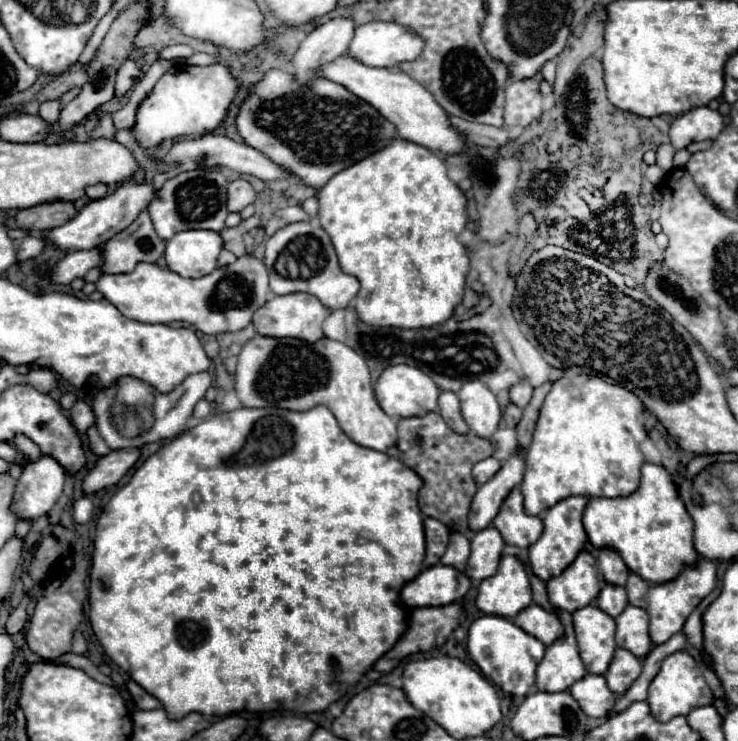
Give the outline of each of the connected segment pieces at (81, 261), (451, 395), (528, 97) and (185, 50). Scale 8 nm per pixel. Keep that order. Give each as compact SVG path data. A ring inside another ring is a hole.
M97 246L89 252L75 252L73 256L63 256L53 266L53 280L57 284L71 284L75 278L87 274L87 270L101 266L103 262L103 248Z
M441 392L437 404L439 404L439 414L443 416L443 420L445 420L455 432L459 432L459 434L467 434L467 432L469 432L469 428L467 428L463 416L461 416L461 412L459 412L459 398L457 398L455 392Z
M533 78L515 80L505 90L505 124L507 126L529 126L541 116L543 96L539 92L539 82Z
M175 44L175 46L167 46L167 48L163 48L163 50L159 50L159 58L167 58L167 60L171 60L171 58L177 58L177 56L193 56L193 48L191 46L187 46L187 44Z

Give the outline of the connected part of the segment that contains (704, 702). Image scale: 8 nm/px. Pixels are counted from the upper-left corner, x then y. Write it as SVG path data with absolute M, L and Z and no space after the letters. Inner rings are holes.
M677 650L671 656L667 656L661 664L659 674L653 678L653 682L649 686L647 704L651 708L651 714L655 718L659 718L659 722L667 722L675 716L687 716L693 708L711 706L715 702L715 698L703 678L703 670L705 670L705 666L697 658L693 658L687 650Z

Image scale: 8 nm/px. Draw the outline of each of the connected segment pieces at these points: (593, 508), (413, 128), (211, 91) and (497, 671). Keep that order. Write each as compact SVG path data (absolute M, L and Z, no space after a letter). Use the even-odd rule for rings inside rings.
M645 462L641 466L639 488L625 498L591 498L583 512L583 528L595 548L617 550L627 568L647 582L667 582L683 570L683 562L695 562L693 520L671 480L671 474L659 466Z
M343 54L335 58L333 62L327 62L317 68L317 76L323 76L331 82L337 82L351 90L357 98L363 98L371 106L375 106L389 122L395 122L397 132L401 138L411 140L419 146L425 146L439 154L455 154L455 150L463 150L465 142L451 130L449 118L445 110L431 98L431 92L427 92L419 82L403 74L397 66L395 68L371 68L361 64L349 54Z
M179 64L169 68L155 84L153 92L141 102L135 120L135 136L143 148L153 148L163 140L173 140L179 136L207 134L215 130L235 96L237 80L229 74L223 64L211 66L189 66Z
M481 616L469 626L467 652L483 676L497 684L503 692L513 696L527 696L535 684L535 668L545 654L545 646L535 636L509 622L509 618Z

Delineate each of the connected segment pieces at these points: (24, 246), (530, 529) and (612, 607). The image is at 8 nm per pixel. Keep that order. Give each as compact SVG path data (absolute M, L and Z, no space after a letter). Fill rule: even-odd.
M33 236L25 238L25 240L21 242L21 246L19 246L19 252L17 252L19 264L25 262L25 260L31 260L31 258L35 258L35 256L39 256L39 254L43 252L43 248L45 248L45 244L43 244L39 238L33 238Z
M517 486L503 500L503 506L493 520L493 526L501 532L505 544L513 544L519 548L531 546L531 542L539 538L539 530L543 530L543 522L539 516L529 518L525 514L523 496Z
M613 584L603 586L603 590L597 596L597 606L603 612L611 614L613 618L619 616L625 610L625 606L627 606L627 592L625 592L625 588L623 586L613 586Z

